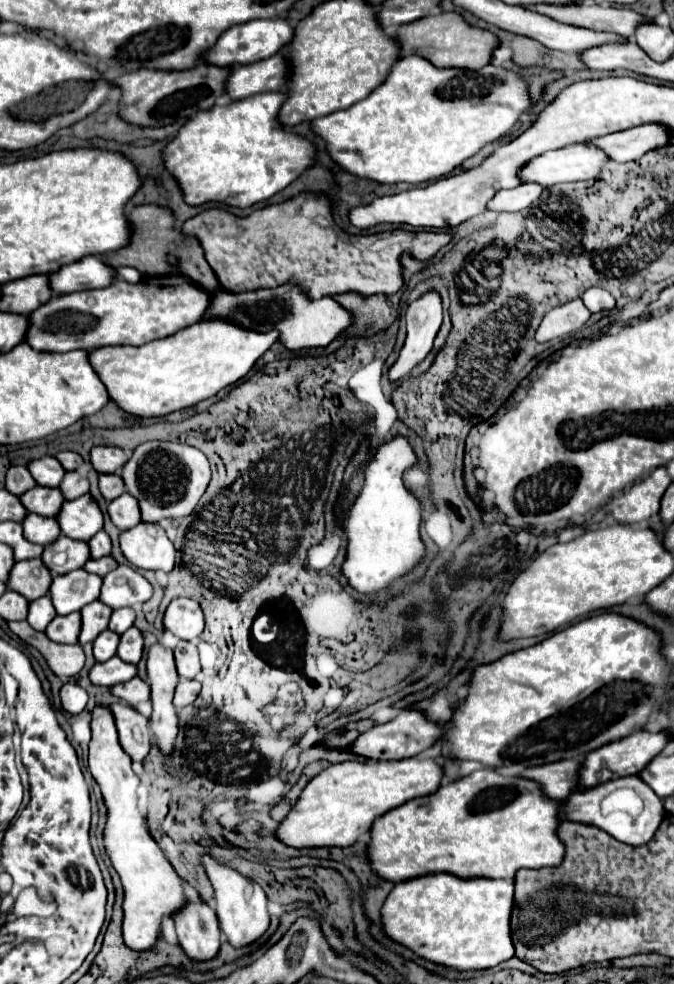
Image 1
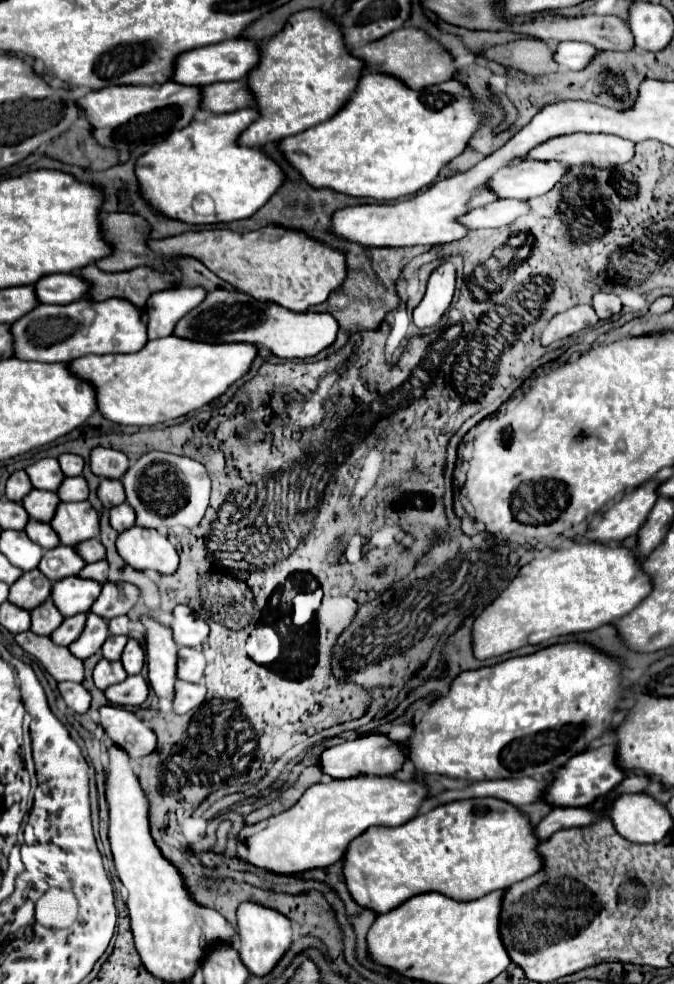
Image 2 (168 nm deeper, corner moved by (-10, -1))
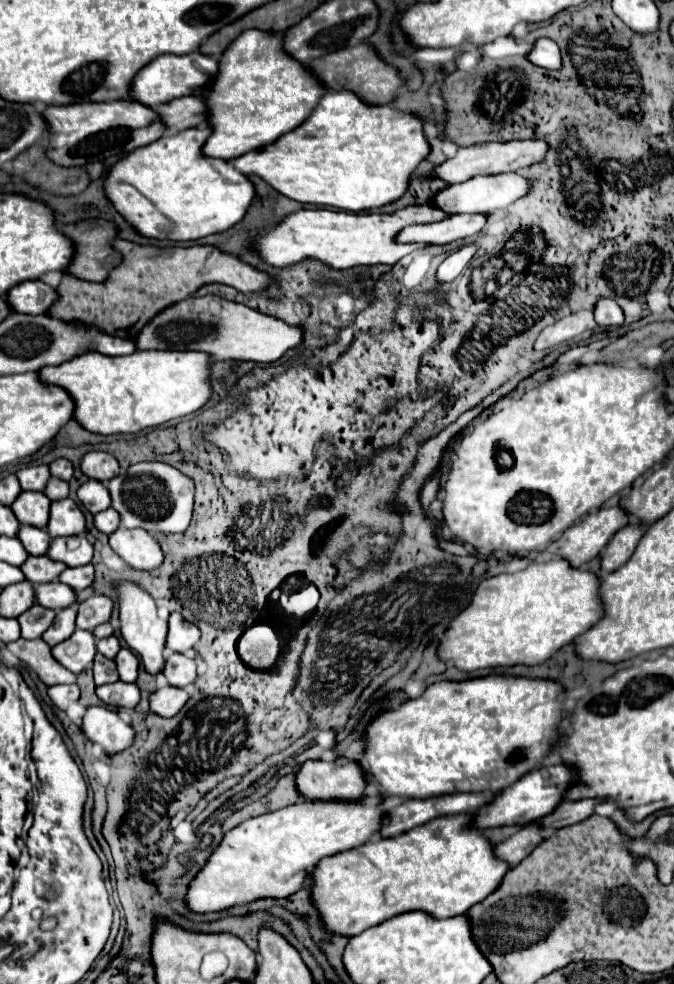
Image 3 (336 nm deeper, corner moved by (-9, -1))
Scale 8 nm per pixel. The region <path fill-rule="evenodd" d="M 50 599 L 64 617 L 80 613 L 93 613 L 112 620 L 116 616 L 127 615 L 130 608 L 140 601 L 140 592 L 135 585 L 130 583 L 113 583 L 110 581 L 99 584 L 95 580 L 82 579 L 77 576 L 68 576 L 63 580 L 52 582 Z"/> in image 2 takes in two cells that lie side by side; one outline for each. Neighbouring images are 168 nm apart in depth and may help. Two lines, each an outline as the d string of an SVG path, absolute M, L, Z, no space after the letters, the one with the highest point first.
M68 576L52 582L50 599L64 617L90 613L91 605L101 593L102 584L95 580Z
M107 581L102 584L101 593L91 605L90 613L103 617L104 620L112 620L116 616L127 615L138 601L140 592L135 585Z

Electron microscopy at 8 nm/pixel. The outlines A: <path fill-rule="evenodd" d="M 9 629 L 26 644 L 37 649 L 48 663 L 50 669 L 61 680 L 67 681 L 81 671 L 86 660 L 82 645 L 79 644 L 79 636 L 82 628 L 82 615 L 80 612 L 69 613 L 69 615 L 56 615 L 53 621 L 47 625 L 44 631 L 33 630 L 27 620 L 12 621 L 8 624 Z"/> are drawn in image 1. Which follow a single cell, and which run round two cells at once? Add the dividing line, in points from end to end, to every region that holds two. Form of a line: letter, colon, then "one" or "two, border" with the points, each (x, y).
A: two, border (45, 632), (50, 639), (57, 642), (78, 644)

